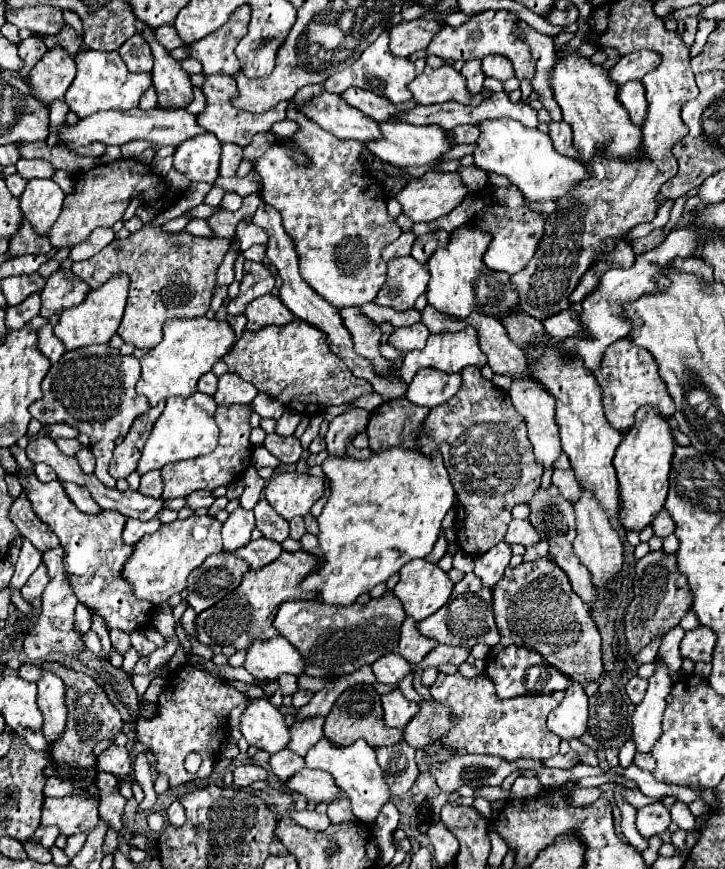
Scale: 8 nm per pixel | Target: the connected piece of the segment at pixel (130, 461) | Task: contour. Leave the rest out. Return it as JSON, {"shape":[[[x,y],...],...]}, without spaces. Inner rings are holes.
{"shape":[[[161,400],[154,409],[150,409],[148,413],[140,415],[136,419],[136,423],[132,423],[130,433],[124,437],[124,441],[114,449],[114,457],[110,461],[110,475],[114,479],[126,479],[132,471],[136,471],[138,467],[138,459],[142,455],[142,447],[152,431],[154,421],[160,417],[162,409],[165,408],[166,401]]]}

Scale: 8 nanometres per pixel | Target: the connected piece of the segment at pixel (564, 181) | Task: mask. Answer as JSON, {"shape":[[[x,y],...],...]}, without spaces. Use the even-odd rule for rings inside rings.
{"shape":[[[494,119],[480,123],[480,137],[476,143],[478,147],[474,151],[474,163],[480,169],[508,177],[532,203],[560,199],[562,195],[568,195],[572,189],[576,189],[580,181],[590,177],[586,165],[574,157],[560,155],[546,133],[524,127],[522,123],[512,119]]]}

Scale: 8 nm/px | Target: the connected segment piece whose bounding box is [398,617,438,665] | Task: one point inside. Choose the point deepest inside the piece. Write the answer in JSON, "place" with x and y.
{"place":[413,645]}

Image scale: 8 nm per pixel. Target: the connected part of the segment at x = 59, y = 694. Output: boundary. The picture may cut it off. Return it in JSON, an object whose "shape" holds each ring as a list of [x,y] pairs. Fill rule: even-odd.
{"shape":[[[42,669],[38,685],[38,707],[44,715],[42,733],[48,741],[48,747],[60,737],[66,723],[66,705],[64,705],[64,683],[52,671]]]}

